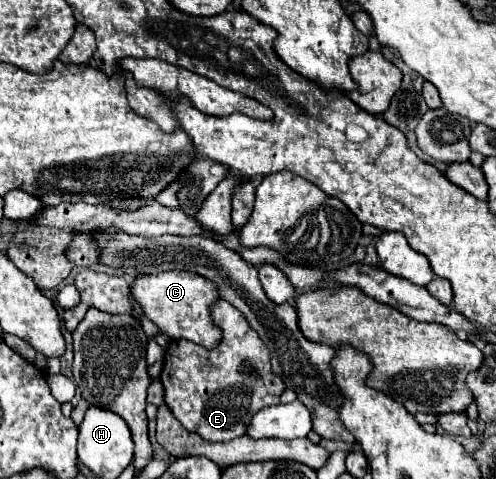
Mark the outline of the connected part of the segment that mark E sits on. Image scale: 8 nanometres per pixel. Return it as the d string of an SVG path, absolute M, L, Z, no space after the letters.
M225 300L217 302L217 306L213 306L213 320L217 322L217 326L221 326L221 346L205 350L205 346L197 346L189 340L171 340L165 348L165 364L159 380L165 388L165 404L187 430L197 432L209 442L225 442L243 436L253 414L257 414L261 408L277 404L279 396L285 390L285 384L271 370L267 346L261 342L261 338L257 338L257 332L233 304Z

